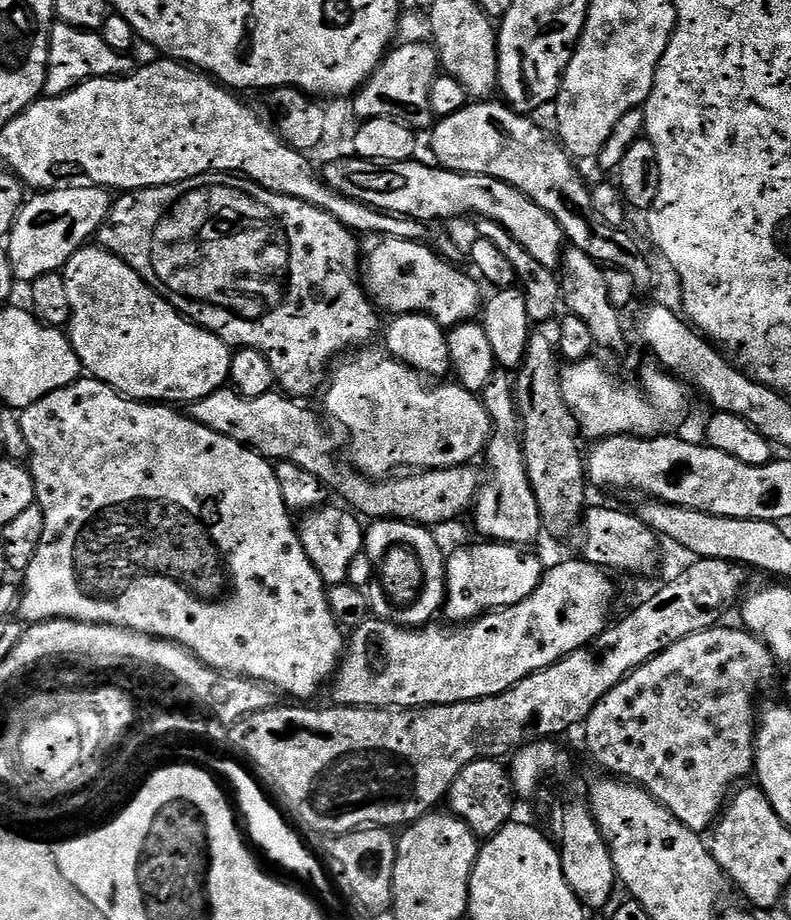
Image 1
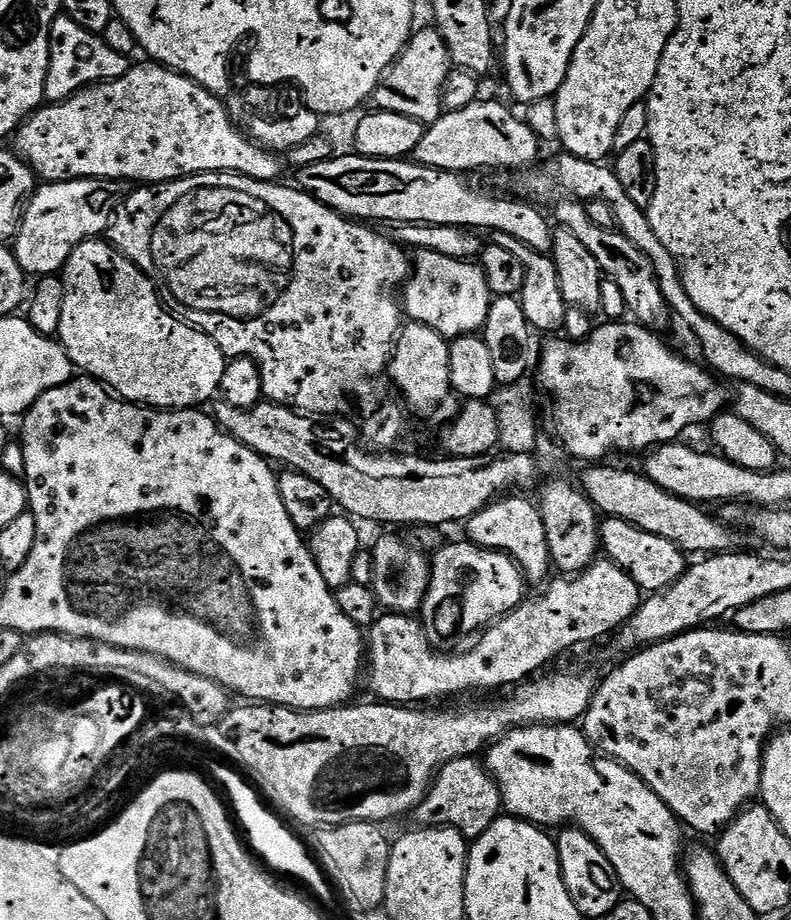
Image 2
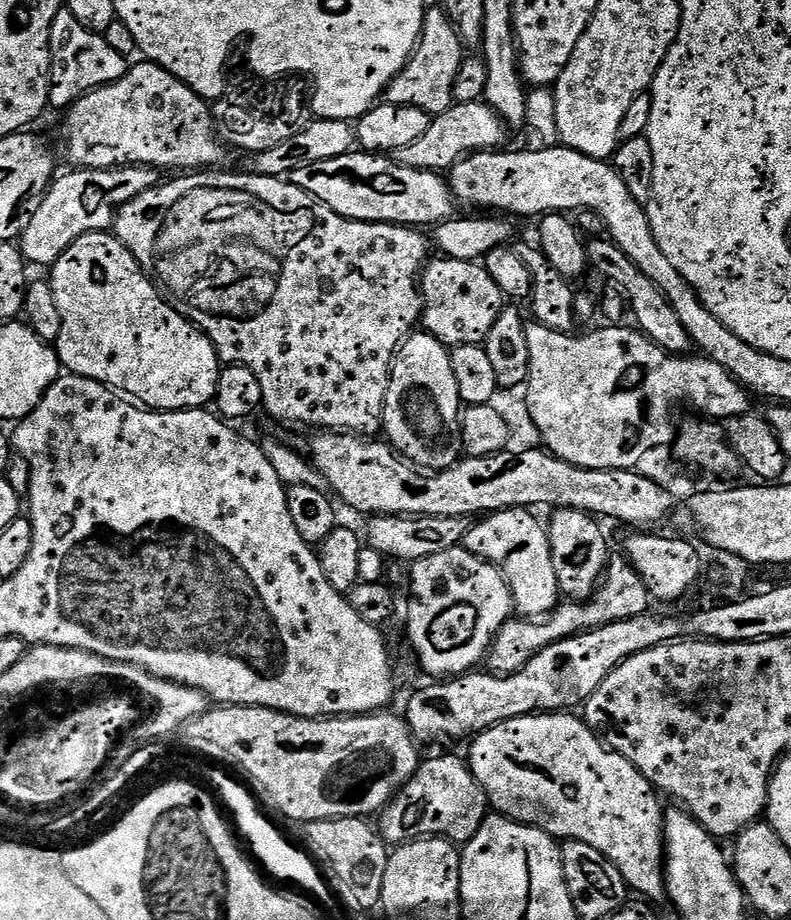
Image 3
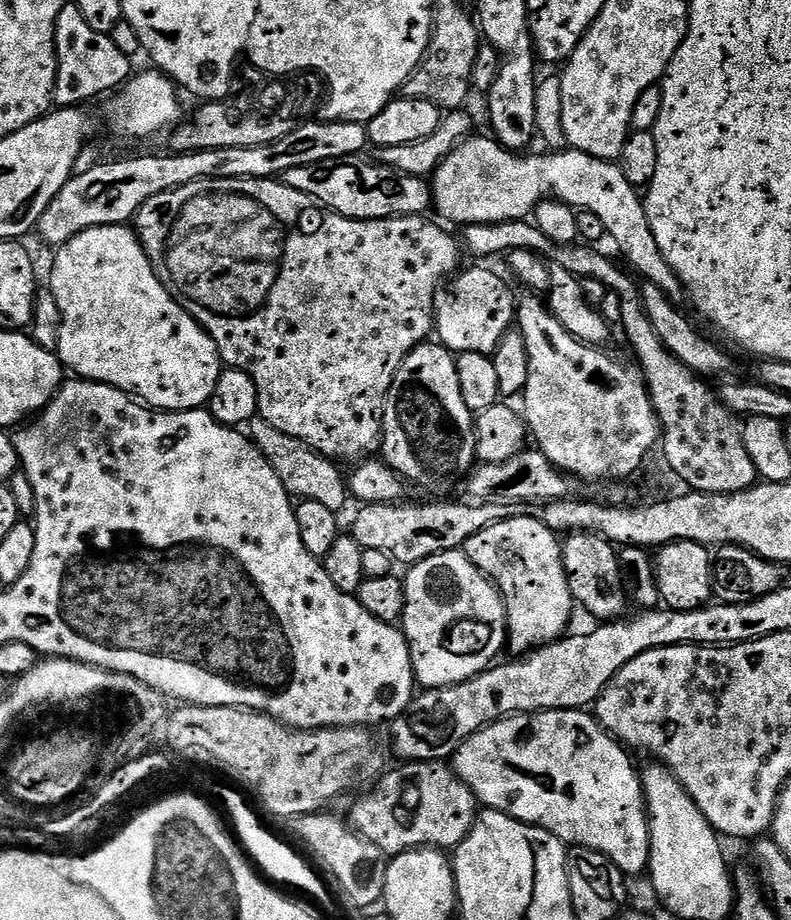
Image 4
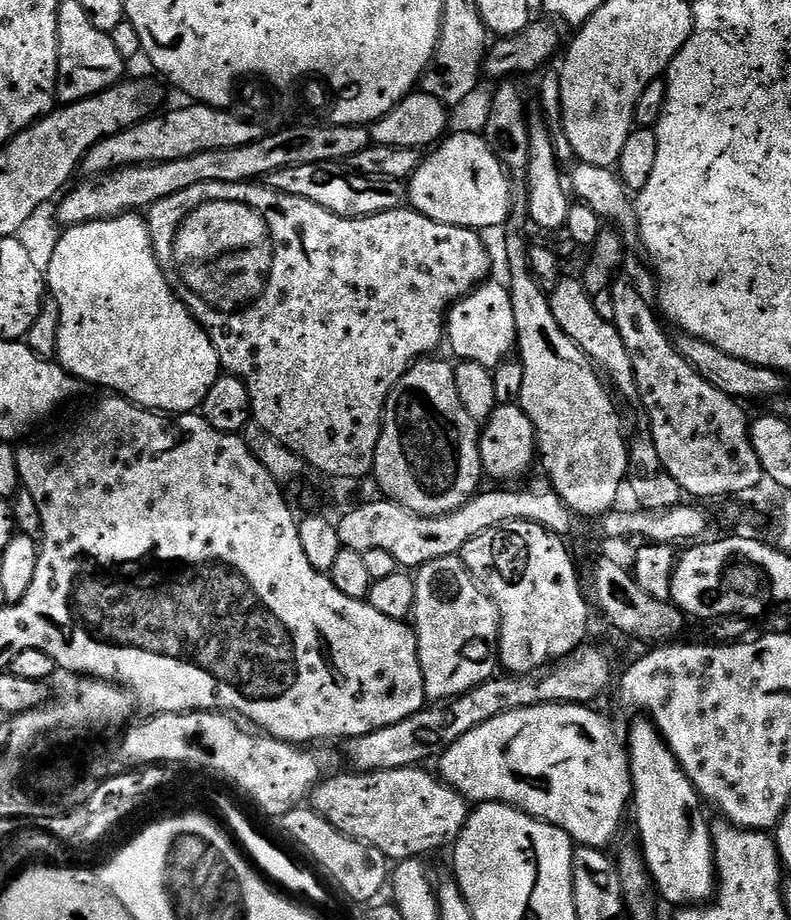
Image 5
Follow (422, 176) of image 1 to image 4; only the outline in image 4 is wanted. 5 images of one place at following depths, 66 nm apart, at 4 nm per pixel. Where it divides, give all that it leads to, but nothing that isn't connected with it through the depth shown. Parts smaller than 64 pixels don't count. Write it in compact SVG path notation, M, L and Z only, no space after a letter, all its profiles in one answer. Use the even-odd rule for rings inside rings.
M347 156L310 166L294 166L294 170L284 172L282 183L302 194L313 196L317 204L331 208L339 216L345 216L351 220L389 220L392 216L418 216L427 213L427 208L432 204L432 194L427 179L395 172L389 168L383 168L371 159L368 159L369 161L364 159L360 156Z

